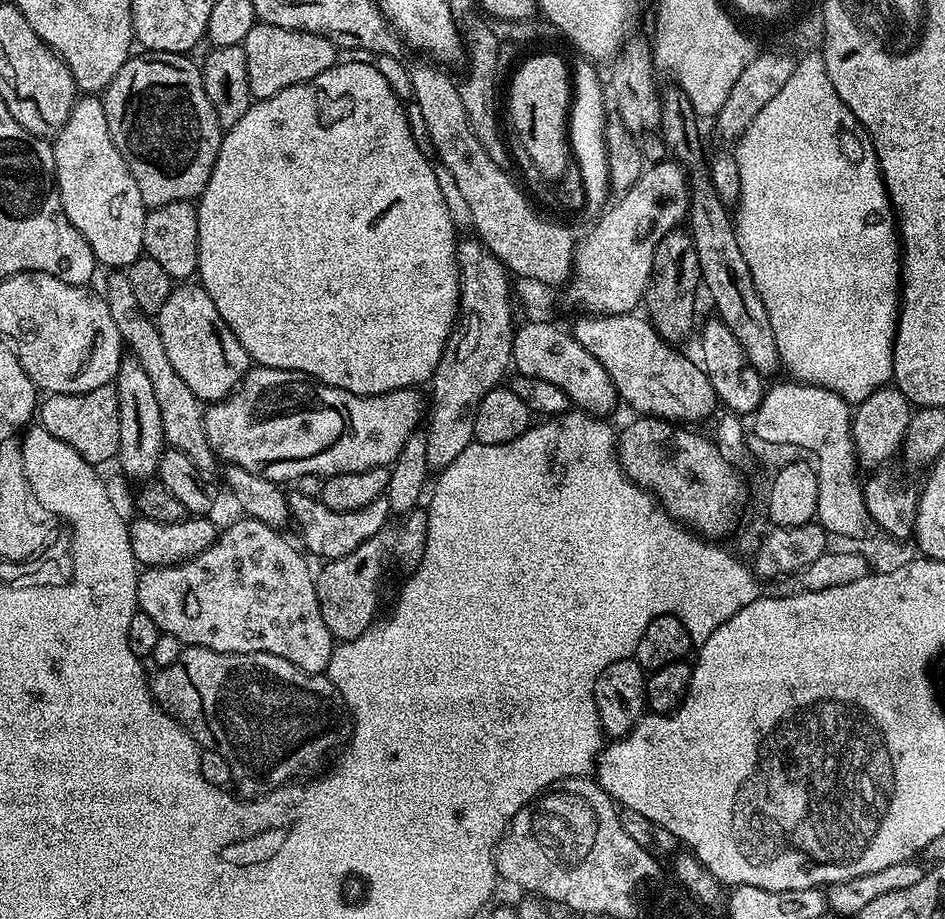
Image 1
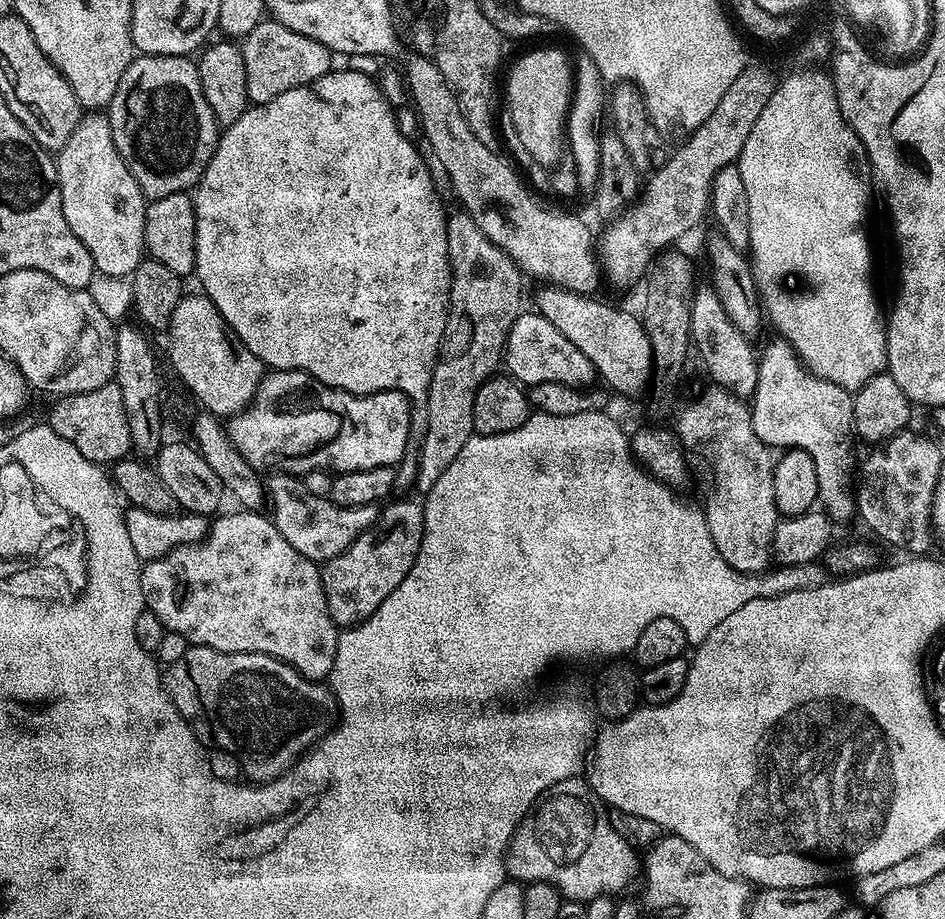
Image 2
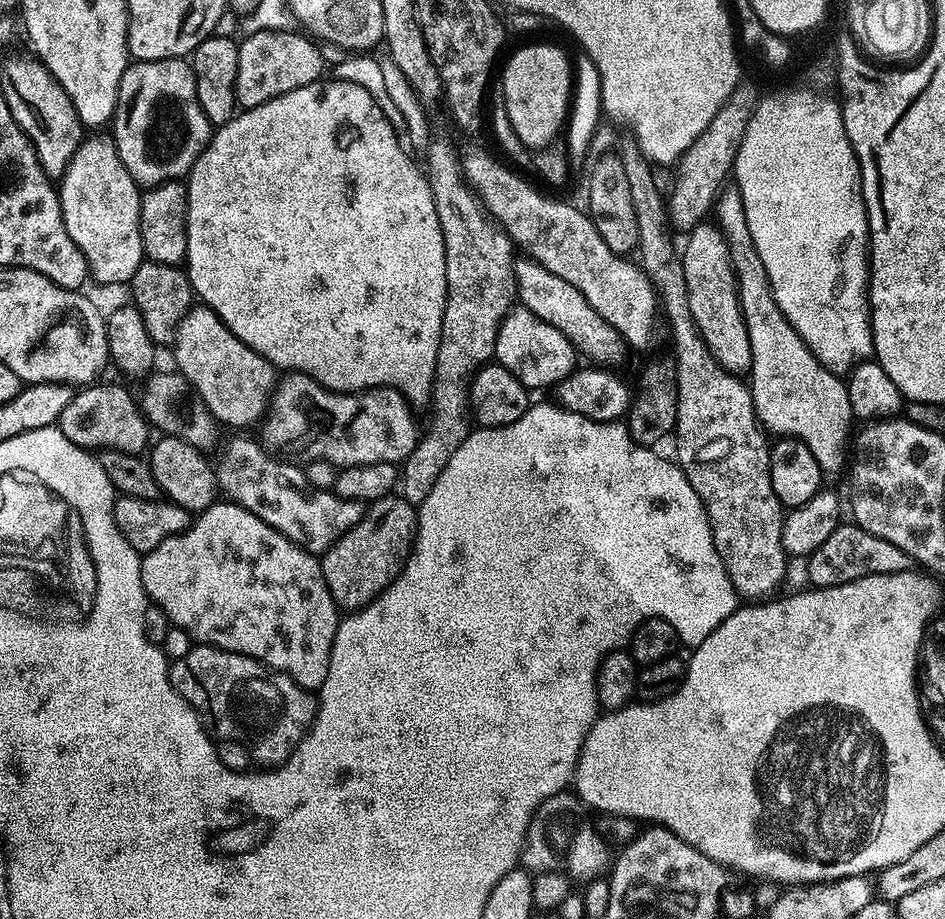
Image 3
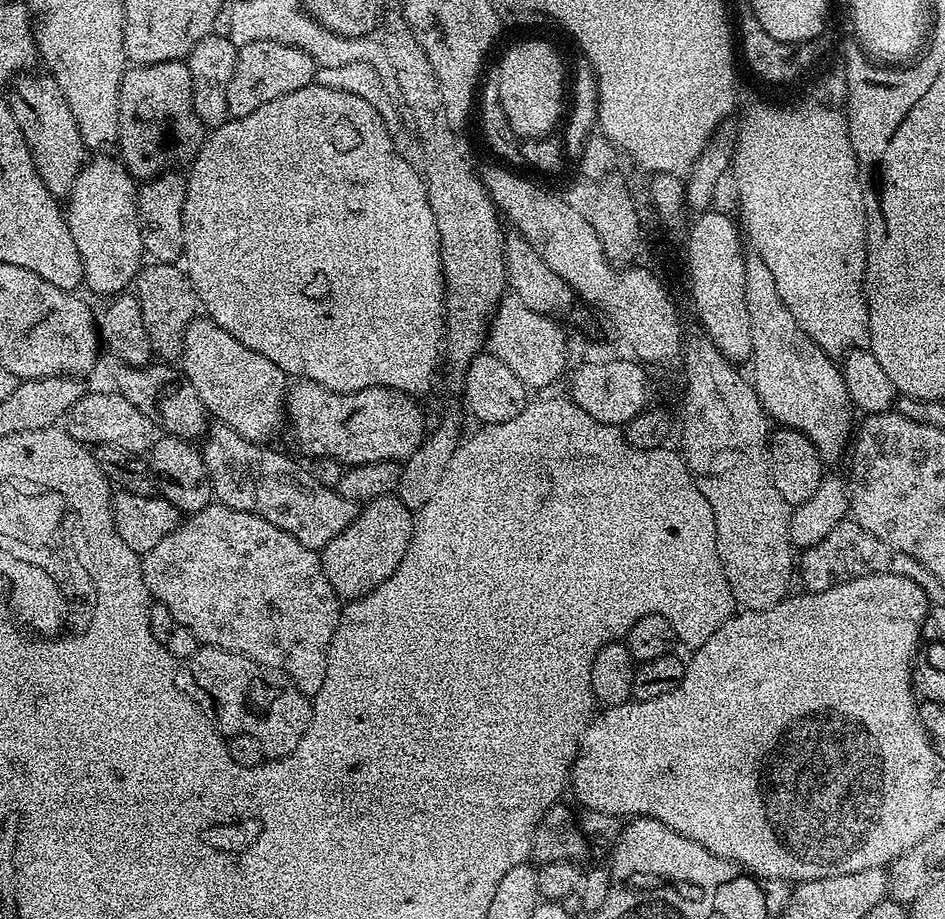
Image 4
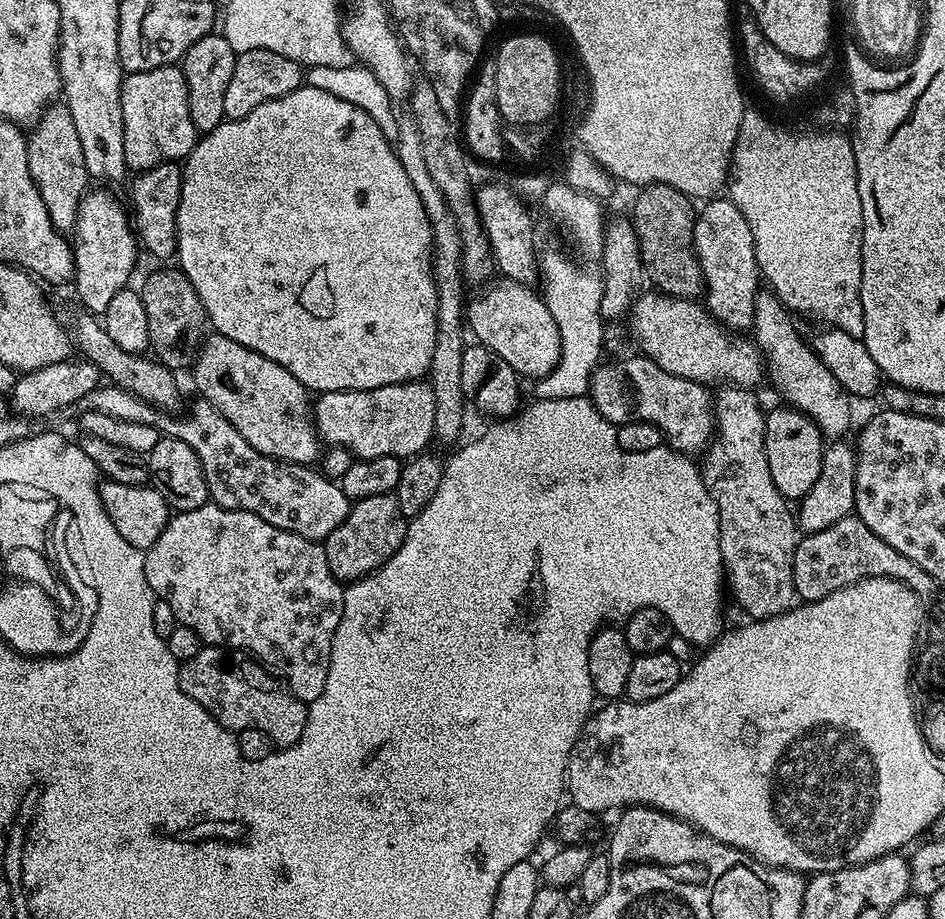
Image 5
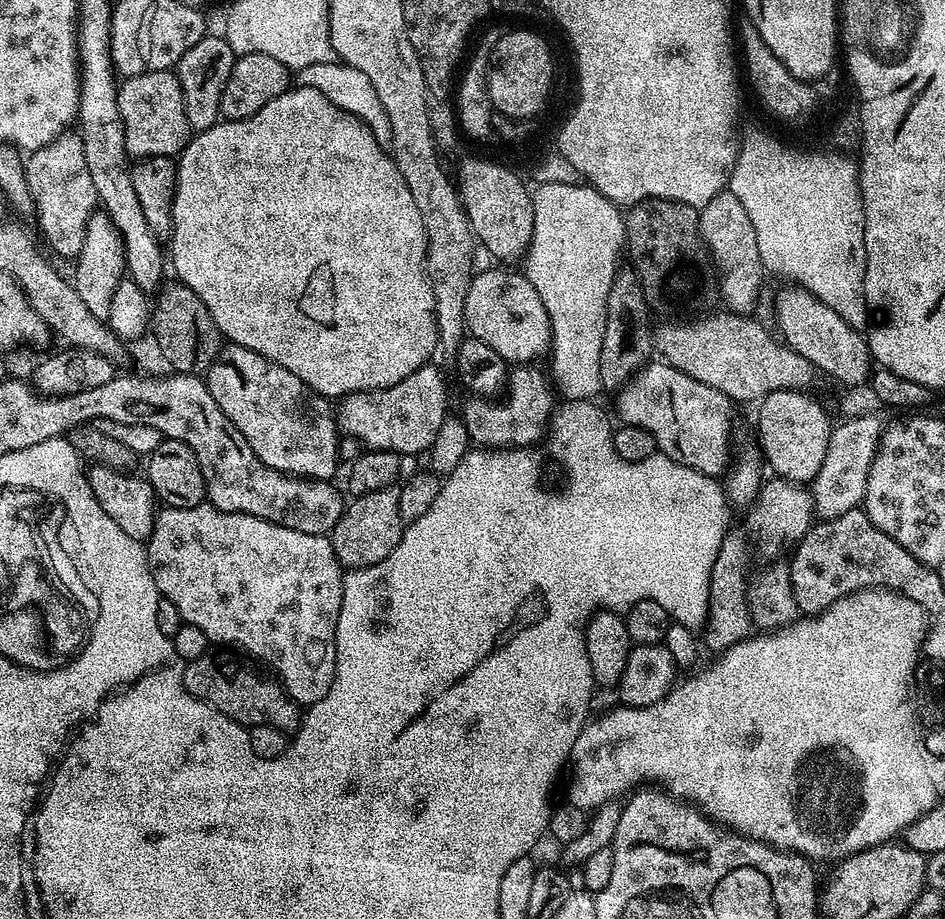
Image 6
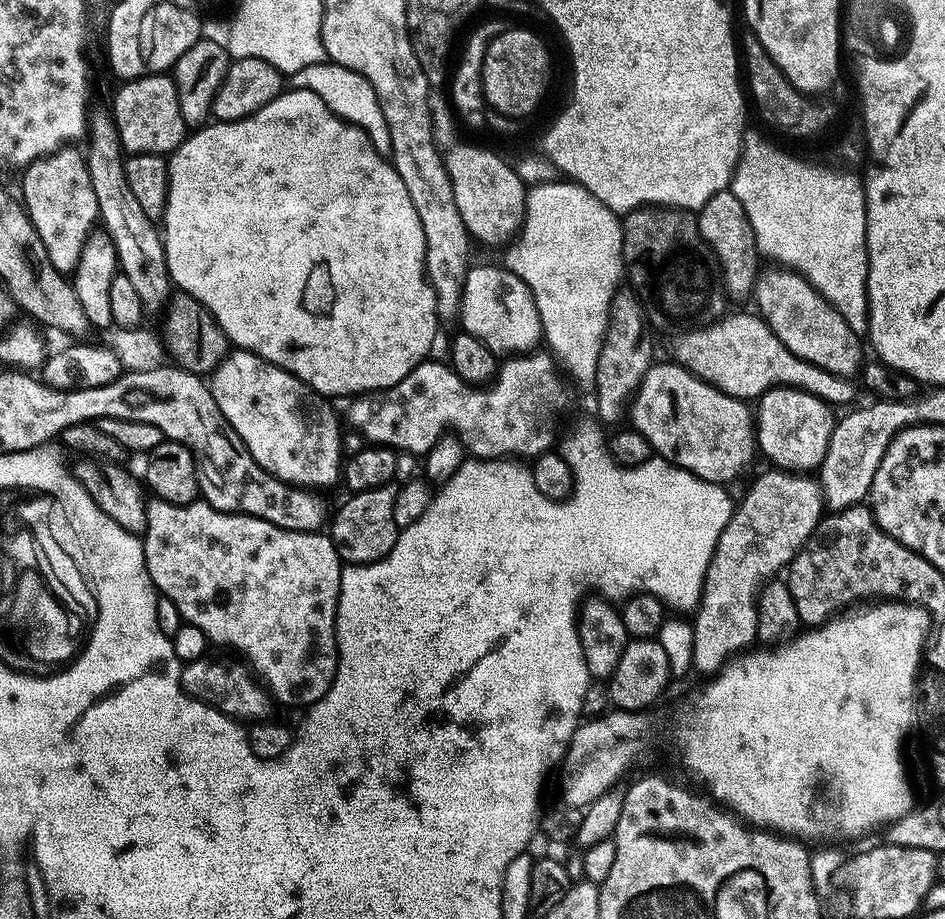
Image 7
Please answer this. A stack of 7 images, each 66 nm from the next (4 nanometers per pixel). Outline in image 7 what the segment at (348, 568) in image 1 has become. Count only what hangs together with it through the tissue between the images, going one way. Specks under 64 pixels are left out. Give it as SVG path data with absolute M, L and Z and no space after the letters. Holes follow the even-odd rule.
M391 483L374 490L366 490L365 492L349 495L347 497L349 500L337 510L336 517L333 520L331 517L330 528L332 524L332 529L330 529L330 535L336 547L336 552L345 565L373 564L375 560L380 560L386 554L390 554L390 550L396 545L396 537L398 535L398 529L394 522L396 489L397 485Z

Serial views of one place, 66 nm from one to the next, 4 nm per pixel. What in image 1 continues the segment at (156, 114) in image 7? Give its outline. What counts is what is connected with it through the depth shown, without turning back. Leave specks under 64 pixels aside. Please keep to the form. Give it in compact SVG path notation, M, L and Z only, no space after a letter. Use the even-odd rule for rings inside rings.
M145 51L140 55L144 56L136 54L128 59L102 93L110 138L118 146L130 174L134 174L134 182L138 182L145 209L179 200L195 201L204 193L206 182L210 182L222 135L214 106L206 98L201 69L188 54Z

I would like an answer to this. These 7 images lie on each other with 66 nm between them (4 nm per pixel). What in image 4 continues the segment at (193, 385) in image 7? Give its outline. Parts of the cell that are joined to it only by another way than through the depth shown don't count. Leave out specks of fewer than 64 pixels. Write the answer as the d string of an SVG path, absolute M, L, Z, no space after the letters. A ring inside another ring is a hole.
M213 423L202 444L213 497L228 508L274 522L278 530L286 530L302 546L322 550L354 522L357 504L339 496L335 488L314 482L307 467L299 468L290 457L268 447L272 446L261 446L257 441L242 438L230 426Z

